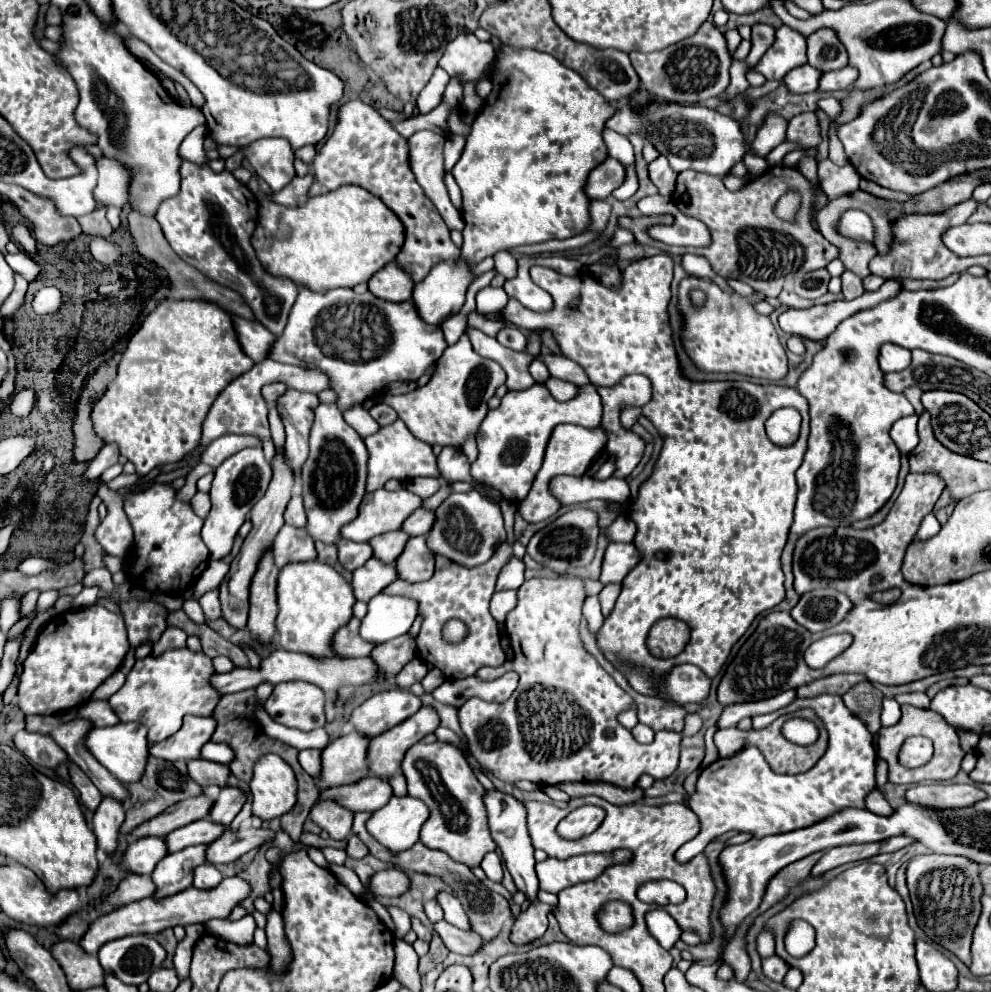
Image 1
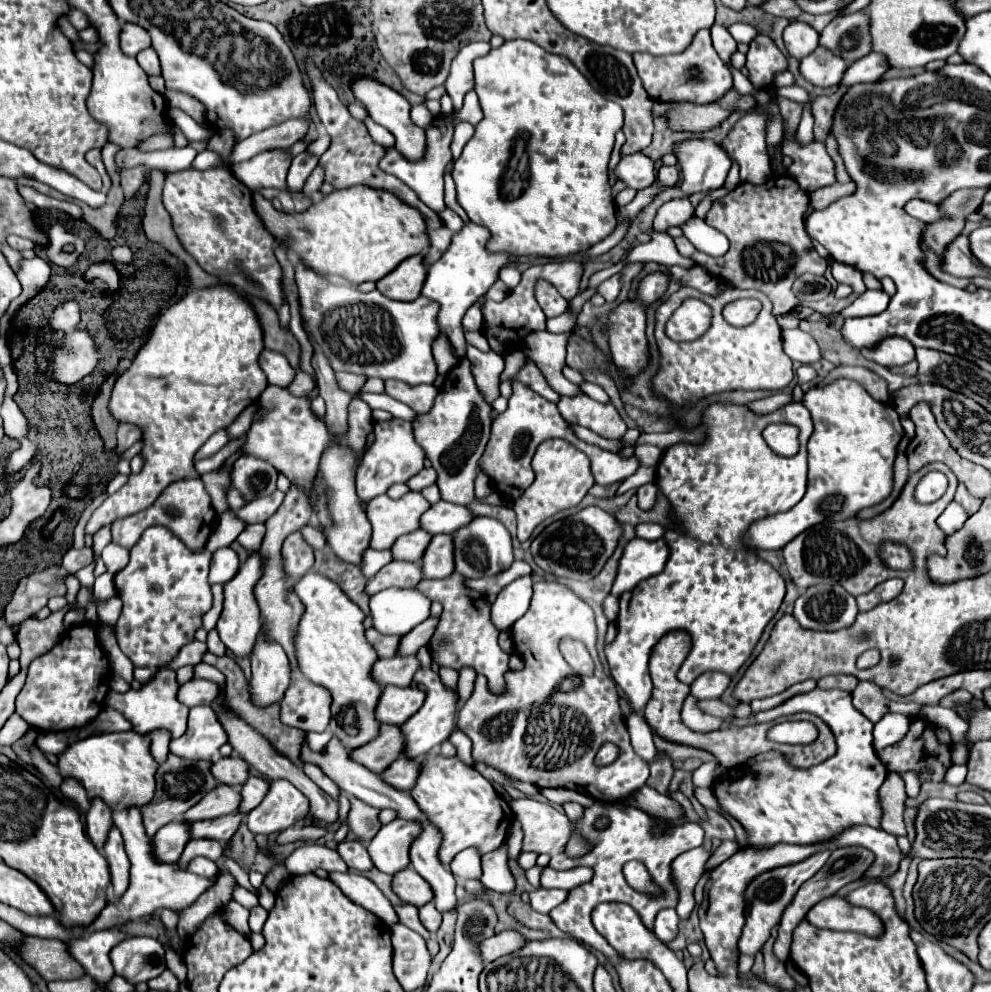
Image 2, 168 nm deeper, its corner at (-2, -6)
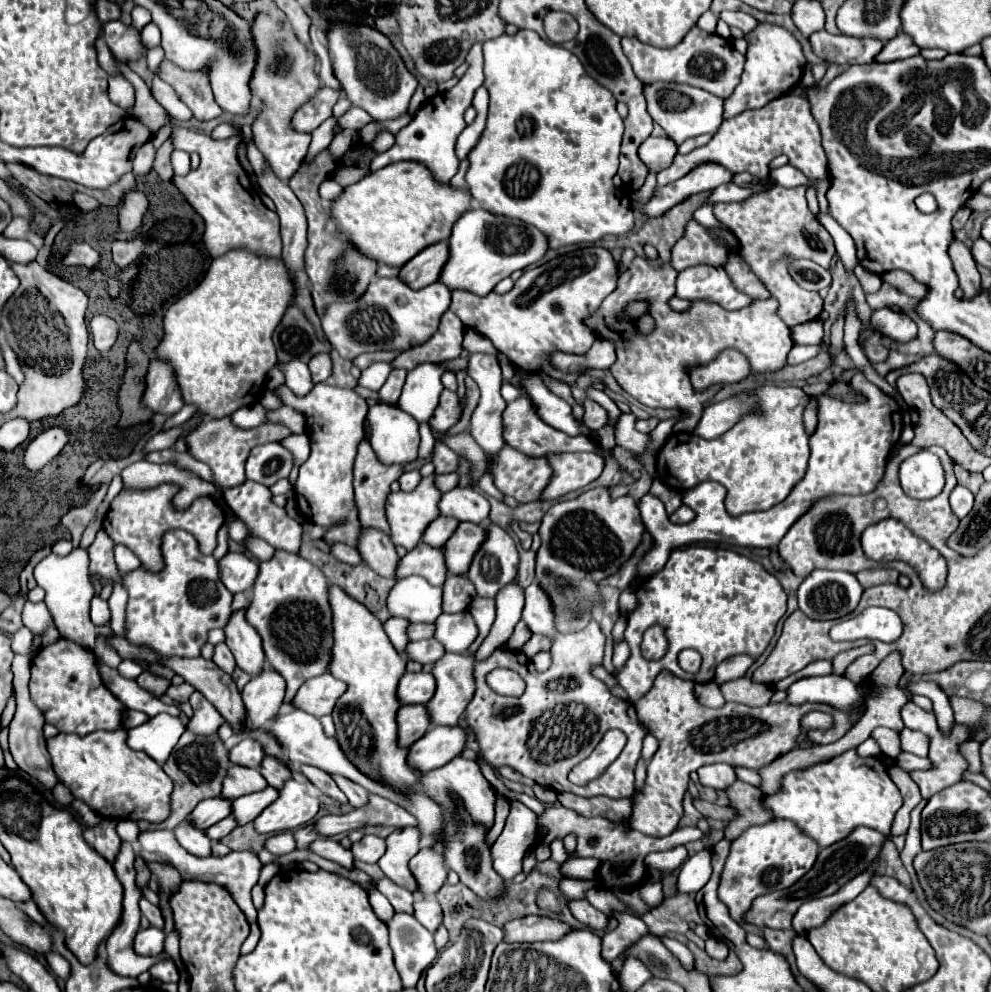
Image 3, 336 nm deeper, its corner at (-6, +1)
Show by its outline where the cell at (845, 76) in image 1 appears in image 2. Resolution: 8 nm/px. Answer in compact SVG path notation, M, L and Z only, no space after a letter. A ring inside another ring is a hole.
M868 53L866 57L854 61L854 63L848 67L842 83L844 83L846 87L850 87L850 85L856 85L856 83L878 81L888 69L890 69L890 65L886 63L886 57L884 57L884 55Z

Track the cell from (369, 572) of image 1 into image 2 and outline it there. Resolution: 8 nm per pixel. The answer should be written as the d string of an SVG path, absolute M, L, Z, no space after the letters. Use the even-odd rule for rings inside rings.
M392 561L382 567L374 579L366 585L366 593L374 595L388 587L416 587L422 581L422 571L418 563L410 561Z

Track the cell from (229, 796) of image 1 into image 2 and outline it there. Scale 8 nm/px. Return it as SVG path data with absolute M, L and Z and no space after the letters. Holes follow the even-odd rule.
M250 777L242 787L242 803L240 803L238 811L252 811L254 807L258 807L260 801L266 797L268 789L270 789L268 779Z

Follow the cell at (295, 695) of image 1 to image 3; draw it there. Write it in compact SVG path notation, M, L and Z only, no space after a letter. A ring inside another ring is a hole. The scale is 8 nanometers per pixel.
M326 672L322 676L306 680L296 692L292 706L320 718L324 714L332 714L332 708L344 690L346 690L346 684Z

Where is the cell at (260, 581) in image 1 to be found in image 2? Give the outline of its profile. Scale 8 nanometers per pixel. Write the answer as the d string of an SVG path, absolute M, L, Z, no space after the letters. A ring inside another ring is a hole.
M260 633L250 661L250 697L258 703L258 707L280 703L286 687L290 685L290 663L284 649Z

